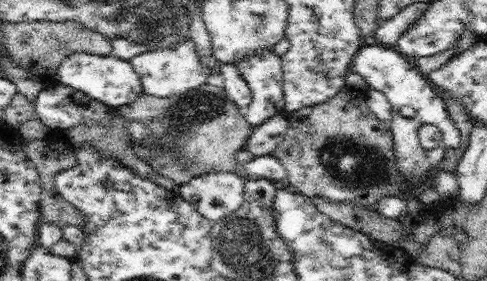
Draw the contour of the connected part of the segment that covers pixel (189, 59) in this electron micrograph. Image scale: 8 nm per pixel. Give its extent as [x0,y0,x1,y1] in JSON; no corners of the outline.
[129,37,211,98]

